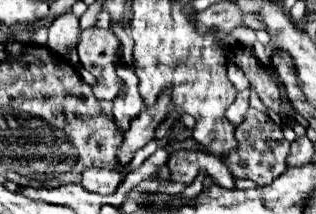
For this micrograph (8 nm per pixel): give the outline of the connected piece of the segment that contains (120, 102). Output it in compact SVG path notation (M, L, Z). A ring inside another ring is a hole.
M116 64L116 72L122 80L122 92L114 100L114 118L118 122L120 132L126 132L130 126L130 120L142 112L142 96L138 92L138 76L134 70L126 64Z

